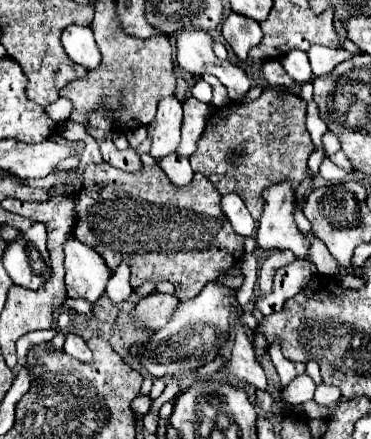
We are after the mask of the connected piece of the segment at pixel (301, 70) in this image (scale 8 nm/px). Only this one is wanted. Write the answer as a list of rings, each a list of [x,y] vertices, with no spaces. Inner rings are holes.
[[[290,50],[290,54],[280,58],[280,64],[288,72],[288,76],[294,78],[298,84],[304,84],[304,82],[312,80],[312,70],[310,70],[310,62],[308,62],[306,52]]]

